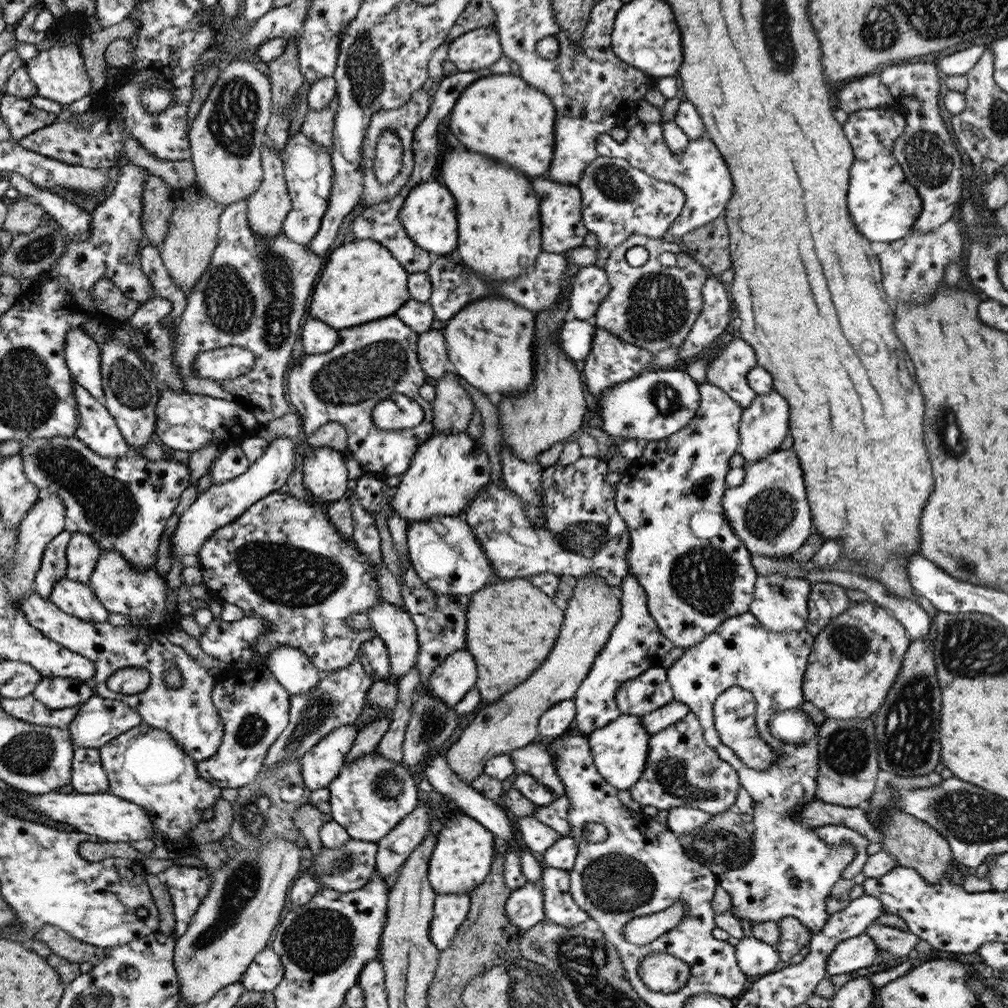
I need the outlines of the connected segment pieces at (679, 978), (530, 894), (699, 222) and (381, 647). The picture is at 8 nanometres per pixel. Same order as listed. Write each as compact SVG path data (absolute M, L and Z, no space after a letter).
M660 951L647 954L636 967L636 977L654 993L670 994L684 989L690 973L690 967L679 958Z
M543 882L524 884L513 891L506 901L506 918L521 932L526 932L532 926L545 919L543 908Z
M640 121L627 130L626 139L616 141L610 133L597 138L597 154L600 156L623 158L633 168L644 171L654 178L672 183L684 194L683 209L670 225L669 231L679 240L686 233L692 232L707 222L725 214L726 205L733 193L733 180L718 147L706 135L689 141L680 154L672 154L663 137L663 126L660 122Z
M378 636L366 641L361 647L358 660L362 662L366 672L372 676L373 682L384 681L391 674L387 648Z

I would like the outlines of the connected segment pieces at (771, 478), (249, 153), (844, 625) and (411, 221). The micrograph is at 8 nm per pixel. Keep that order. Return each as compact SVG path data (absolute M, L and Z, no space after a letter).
M779 449L766 458L745 462L742 466L745 472L742 484L736 487L727 487L722 507L734 534L743 542L743 545L752 553L765 557L792 555L799 549L814 530L811 509L807 498L807 488L799 456L791 449Z
M251 59L230 60L219 72L214 86L197 110L194 130L189 130L196 182L207 195L226 206L247 199L264 180L260 150L269 126L272 83Z
M866 600L852 603L842 614L832 618L819 633L812 645L802 683L805 700L825 712L828 719L865 719L873 716L886 700L911 644L904 625L884 607Z
M439 179L425 180L414 186L406 195L406 200L399 210L399 219L405 228L406 234L420 248L427 250L433 256L456 253L459 235L456 202Z

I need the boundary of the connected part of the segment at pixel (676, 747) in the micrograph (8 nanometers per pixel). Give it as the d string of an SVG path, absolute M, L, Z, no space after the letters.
M690 711L684 718L682 718L682 720L671 724L668 728L662 730L662 732L650 735L648 756L645 762L643 773L641 774L640 780L631 786L629 788L629 791L631 792L633 799L636 802L639 802L642 808L645 806L656 806L656 808L659 808L659 810L669 810L670 808L687 806L688 808L697 808L698 810L707 812L712 816L714 814L718 814L720 812L734 808L734 802L736 802L736 797L738 790L740 790L740 787L741 784L739 783L737 770L729 762L722 760L716 750L714 750L714 747L711 747L706 742L706 739L703 737L702 725L699 721L699 718L692 711Z

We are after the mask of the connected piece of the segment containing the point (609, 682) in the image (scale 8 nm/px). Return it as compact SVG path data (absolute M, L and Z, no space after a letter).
M632 575L623 578L618 591L617 595L621 602L620 618L573 698L575 722L572 731L584 736L610 724L621 715L616 702L616 693L623 682L636 678L649 668L660 667L662 658L674 648L672 642L660 632L656 621L650 616L647 594L636 578Z

